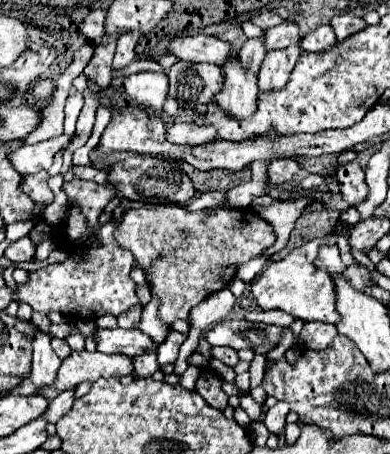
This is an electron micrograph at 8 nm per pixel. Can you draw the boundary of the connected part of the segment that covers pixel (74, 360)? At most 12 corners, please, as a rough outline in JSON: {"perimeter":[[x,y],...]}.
{"perimeter":[[73,351],[45,399],[101,377],[133,373],[123,353]]}

